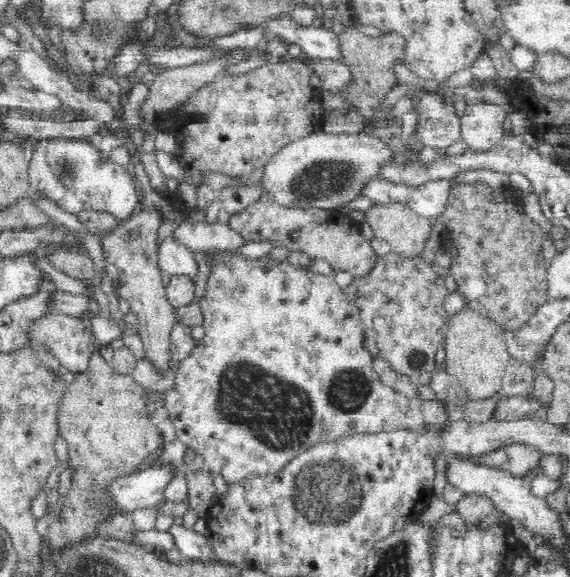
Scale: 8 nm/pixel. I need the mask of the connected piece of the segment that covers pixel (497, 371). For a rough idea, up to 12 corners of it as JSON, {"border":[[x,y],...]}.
{"border":[[464,307],[448,318],[447,374],[471,397],[502,388],[504,327]]}

